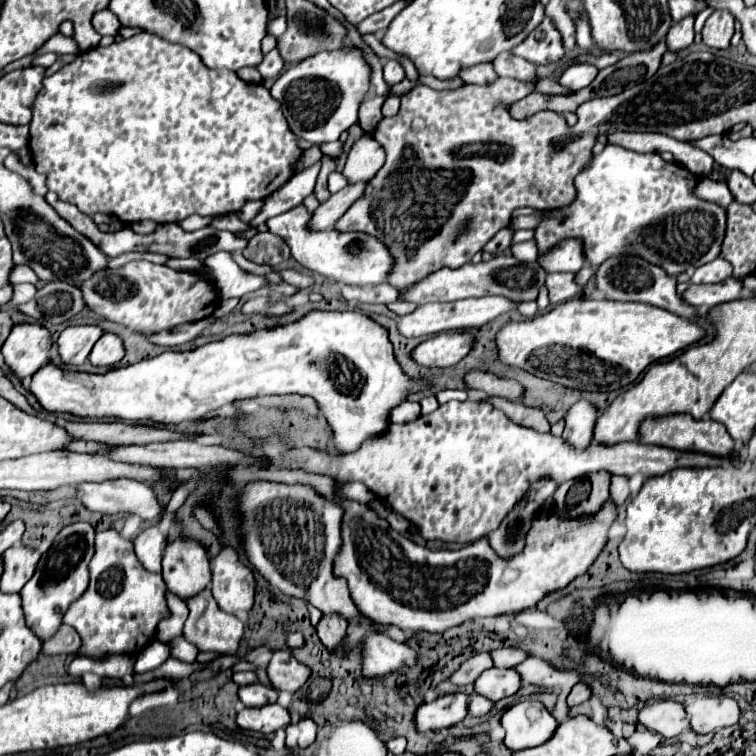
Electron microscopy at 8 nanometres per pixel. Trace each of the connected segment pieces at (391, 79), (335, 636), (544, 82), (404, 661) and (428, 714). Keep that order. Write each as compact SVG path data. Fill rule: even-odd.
M386 61L386 65L384 65L384 81L386 81L388 87L400 83L404 77L406 77L406 73L404 73L404 69L402 69L402 65L398 61Z
M332 613L332 615L322 615L320 623L316 625L318 629L318 637L320 641L328 647L328 649L336 649L338 643L342 641L342 637L346 635L346 619L338 613Z
M550 77L540 78L536 85L535 92L547 95L570 95L574 93L562 87Z
M366 627L364 635L364 669L366 677L382 677L402 665L414 665L416 653L404 643L392 641L382 633L374 633Z
M452 693L438 697L430 703L422 703L414 715L416 729L420 733L426 733L442 727L452 727L454 723L466 717L466 707L468 707L468 695L464 693Z

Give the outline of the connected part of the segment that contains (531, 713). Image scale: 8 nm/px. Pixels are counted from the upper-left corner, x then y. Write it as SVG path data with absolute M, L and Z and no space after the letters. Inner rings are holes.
M520 701L506 709L500 719L506 735L504 745L512 751L528 749L548 741L556 729L550 711L538 701Z

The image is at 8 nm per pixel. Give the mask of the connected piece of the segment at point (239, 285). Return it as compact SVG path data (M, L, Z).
M215 253L208 256L208 269L212 271L218 293L222 299L226 297L246 297L248 293L268 285L264 277L250 275L242 271L230 257L230 253Z

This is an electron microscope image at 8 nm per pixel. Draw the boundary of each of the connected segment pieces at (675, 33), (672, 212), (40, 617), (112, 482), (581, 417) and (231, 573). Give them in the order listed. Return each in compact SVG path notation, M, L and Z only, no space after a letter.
M686 17L680 23L672 25L666 37L666 45L672 53L688 49L694 41L694 17Z
M608 145L600 155L596 155L592 159L592 163L576 177L576 189L578 189L578 197L572 205L568 207L562 207L562 209L556 209L552 213L550 219L544 219L538 227L536 227L536 243L538 243L538 249L540 253L544 253L546 249L554 247L560 239L564 237L580 237L584 241L584 253L588 257L588 261L592 265L600 265L602 261L606 261L608 257L612 255L638 255L638 257L644 257L646 261L654 263L654 265L660 265L662 269L666 269L670 275L680 275L684 271L690 271L690 269L696 269L708 261L714 261L718 255L720 255L720 245L722 245L722 239L724 239L724 231L726 231L726 209L722 209L720 205L714 205L714 203L706 203L698 197L692 195L692 189L696 185L698 177L694 173L690 173L686 167L678 165L678 163L666 163L658 153L636 153L636 151L630 151L630 149L624 149L624 147L618 147L618 145Z
M72 523L64 527L50 551L42 555L32 579L22 587L22 609L26 617L26 625L42 639L50 639L56 635L56 631L62 625L64 611L82 597L82 593L88 589L88 563L94 555L94 527L90 523Z
M108 479L104 483L84 483L82 503L98 513L140 515L144 521L160 519L166 507L158 501L154 489L132 479Z
M578 401L566 415L566 429L562 437L572 443L576 449L584 449L592 443L592 431L598 419L598 411L594 403Z
M224 547L218 557L214 557L212 569L212 595L222 611L250 611L254 605L254 575L252 571L238 563L238 553Z

